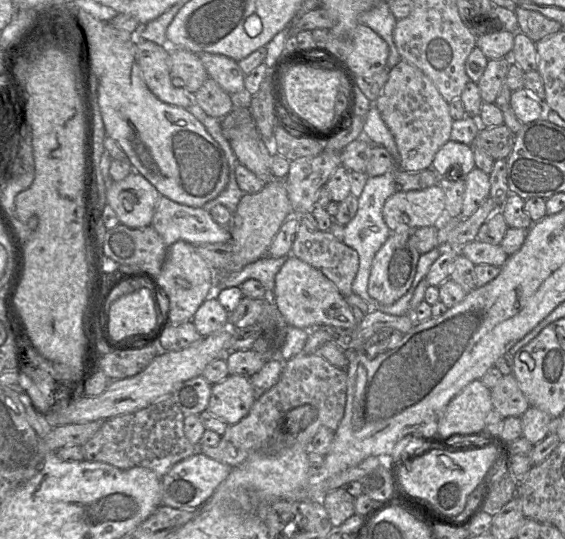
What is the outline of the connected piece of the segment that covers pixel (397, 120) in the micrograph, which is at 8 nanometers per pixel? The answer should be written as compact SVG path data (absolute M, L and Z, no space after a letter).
M401 60L389 71L379 97L372 102L391 132L399 153L399 168L414 172L432 168L439 149L450 140L453 119L449 103L421 70Z

